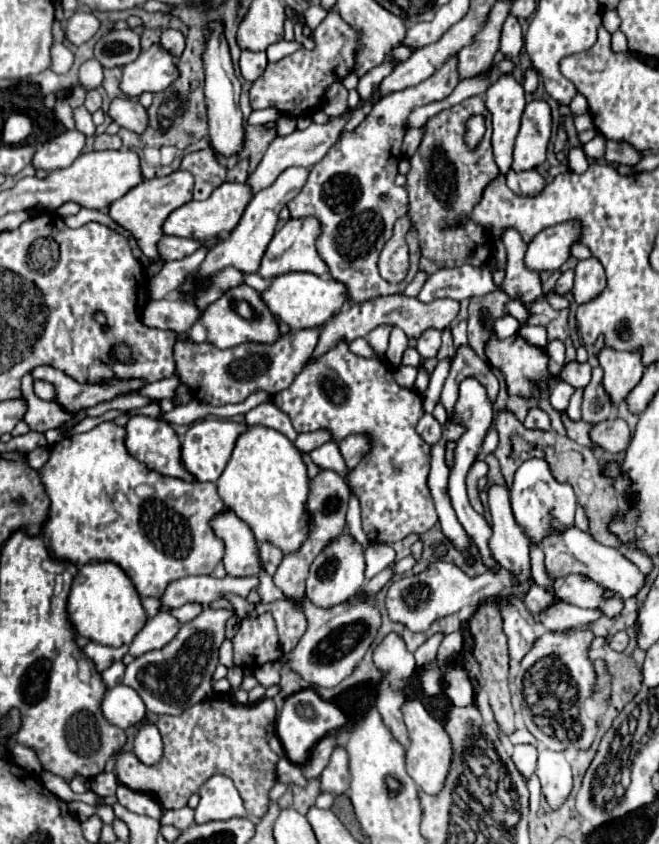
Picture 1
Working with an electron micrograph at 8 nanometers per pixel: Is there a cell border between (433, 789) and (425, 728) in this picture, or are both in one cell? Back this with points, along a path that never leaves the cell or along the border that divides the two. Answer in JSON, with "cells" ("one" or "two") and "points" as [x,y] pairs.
{"cells":"one","points":[[434,750]]}

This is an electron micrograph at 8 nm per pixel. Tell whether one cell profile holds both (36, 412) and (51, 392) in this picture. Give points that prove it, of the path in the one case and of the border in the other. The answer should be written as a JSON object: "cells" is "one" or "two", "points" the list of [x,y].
{"cells":"two","points":[[34,380],[33,391],[39,399],[48,402],[57,400]]}

